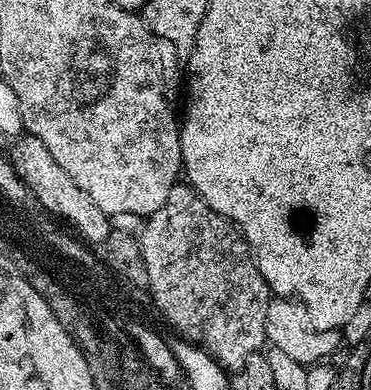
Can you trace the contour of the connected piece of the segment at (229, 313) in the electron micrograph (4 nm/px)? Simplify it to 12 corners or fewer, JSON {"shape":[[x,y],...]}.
{"shape":[[191,186],[138,237],[158,304],[228,372],[265,349],[270,291]]}

